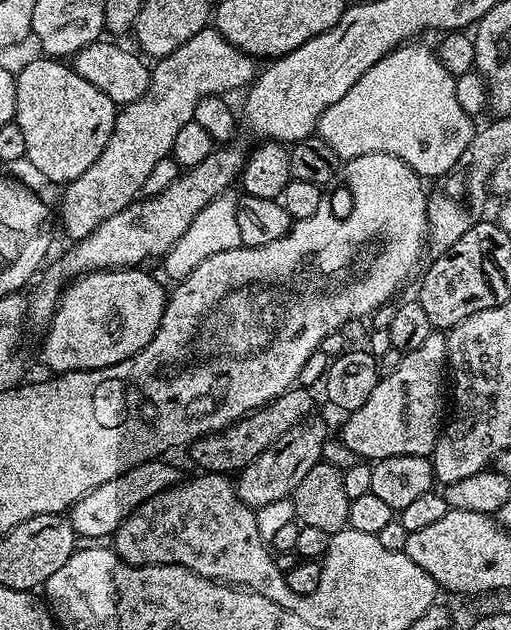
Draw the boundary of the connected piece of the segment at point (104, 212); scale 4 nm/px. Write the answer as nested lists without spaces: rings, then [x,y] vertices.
[[[213,26],[199,30],[199,34],[187,38],[179,50],[160,57],[152,65],[143,98],[118,111],[115,130],[111,130],[111,142],[103,146],[103,154],[99,154],[79,178],[64,185],[61,228],[70,236],[68,239],[76,242],[87,238],[96,228],[103,226],[107,218],[119,214],[119,210],[142,195],[143,182],[147,182],[159,158],[172,153],[179,130],[193,120],[195,106],[199,106],[204,96],[230,94],[236,88],[248,89],[256,80],[258,71],[258,61],[231,46],[231,42],[227,42],[227,38],[223,38]]]

